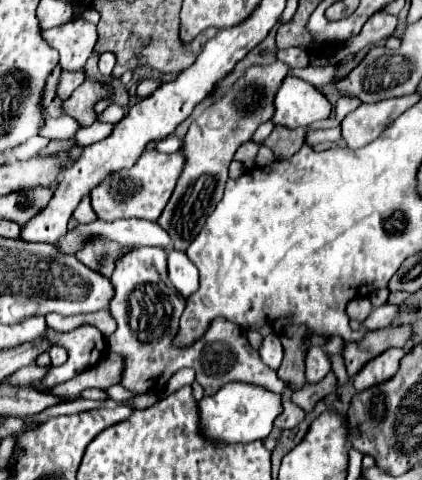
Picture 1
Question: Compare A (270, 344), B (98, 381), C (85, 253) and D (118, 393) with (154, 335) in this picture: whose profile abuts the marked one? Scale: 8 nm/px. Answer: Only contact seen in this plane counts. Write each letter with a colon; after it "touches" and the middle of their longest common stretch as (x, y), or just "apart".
A: touches (264, 362)
B: touches (123, 362)
C: touches (119, 261)
D: touches (129, 389)

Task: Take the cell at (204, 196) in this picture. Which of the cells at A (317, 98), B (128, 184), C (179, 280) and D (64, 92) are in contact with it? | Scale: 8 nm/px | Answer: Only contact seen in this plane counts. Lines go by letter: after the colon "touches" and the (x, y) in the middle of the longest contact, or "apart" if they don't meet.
A: touches (276, 95)
B: touches (175, 184)
C: touches (179, 250)
D: apart

